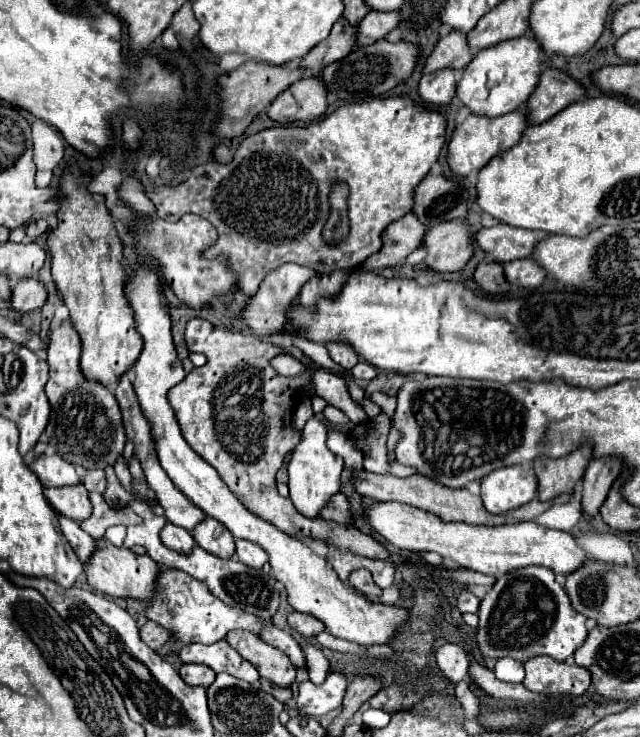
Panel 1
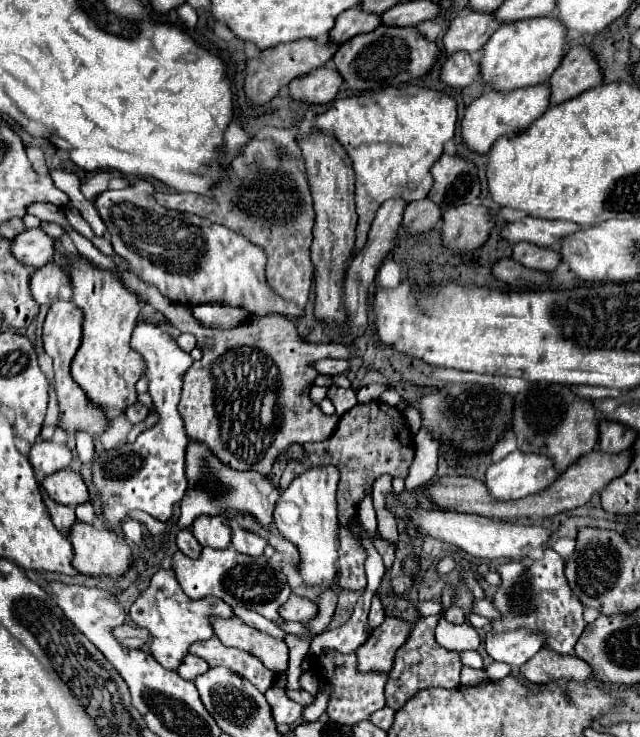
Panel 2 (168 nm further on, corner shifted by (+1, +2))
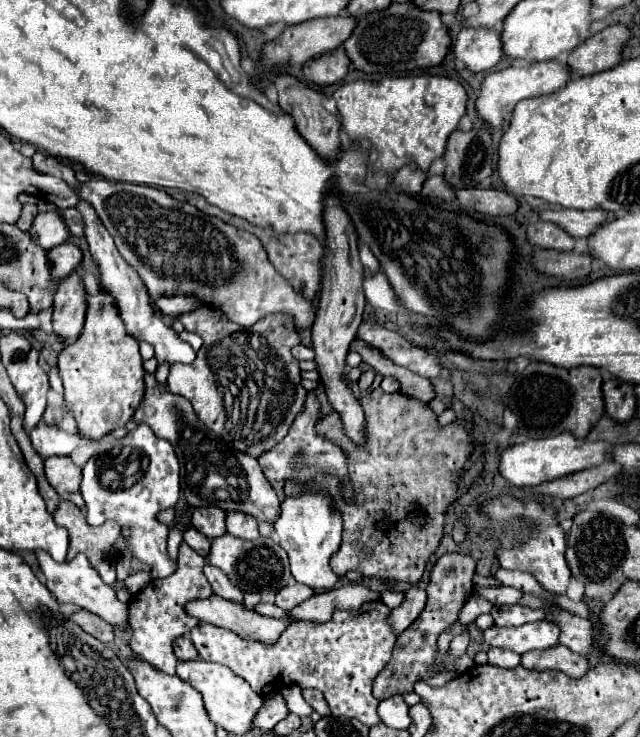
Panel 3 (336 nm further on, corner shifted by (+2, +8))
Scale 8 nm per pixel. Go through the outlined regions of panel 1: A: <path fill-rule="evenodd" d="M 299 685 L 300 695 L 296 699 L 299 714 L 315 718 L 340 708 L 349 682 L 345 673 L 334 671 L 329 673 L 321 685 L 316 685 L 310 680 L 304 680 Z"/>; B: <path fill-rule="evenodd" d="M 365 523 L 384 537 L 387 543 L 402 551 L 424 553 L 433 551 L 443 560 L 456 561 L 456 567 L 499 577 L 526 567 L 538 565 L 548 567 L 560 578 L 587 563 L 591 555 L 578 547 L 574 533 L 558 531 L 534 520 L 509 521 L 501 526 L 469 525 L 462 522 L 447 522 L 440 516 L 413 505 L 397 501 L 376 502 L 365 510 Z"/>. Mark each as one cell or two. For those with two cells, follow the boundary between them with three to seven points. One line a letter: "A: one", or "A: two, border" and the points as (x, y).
A: one
B: one

